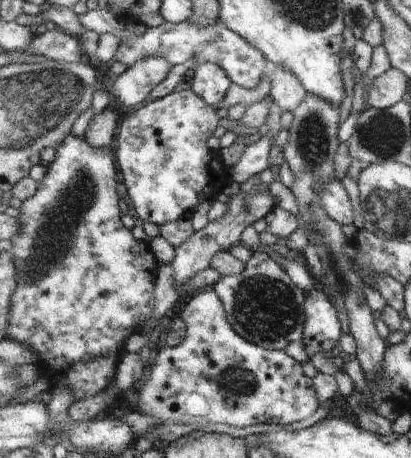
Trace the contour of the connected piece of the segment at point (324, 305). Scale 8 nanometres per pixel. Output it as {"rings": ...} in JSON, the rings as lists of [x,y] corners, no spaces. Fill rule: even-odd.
{"rings":[[[314,287],[306,291],[307,320],[303,334],[307,356],[331,352],[341,338],[341,322],[336,306],[329,302],[329,295],[324,288]]]}

